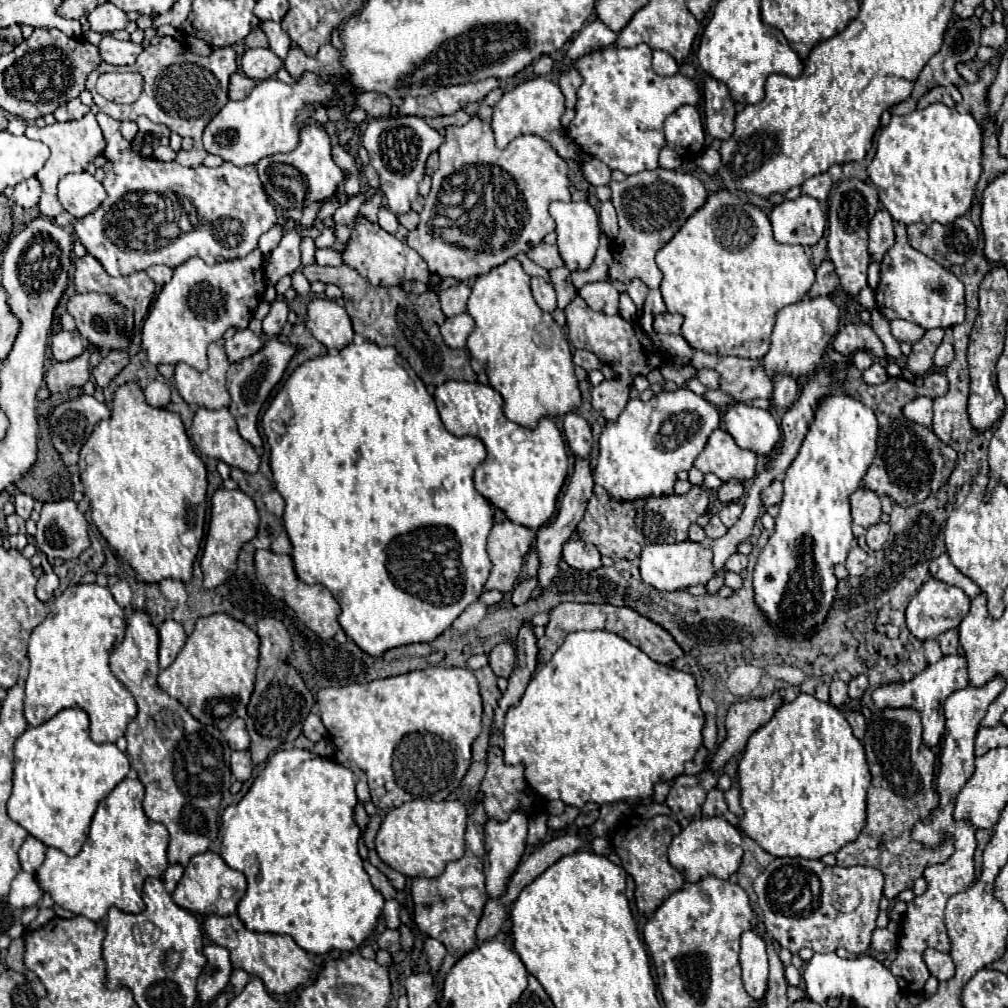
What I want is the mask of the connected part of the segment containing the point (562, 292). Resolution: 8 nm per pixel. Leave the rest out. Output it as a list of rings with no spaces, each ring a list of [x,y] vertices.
[[[557,268],[557,270],[551,270],[549,274],[551,274],[551,280],[553,280],[555,292],[557,292],[557,308],[563,310],[575,298],[577,290],[571,284],[567,268]]]

